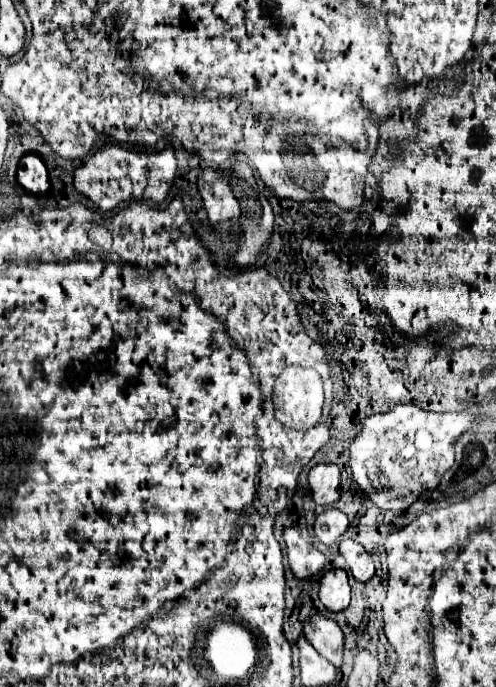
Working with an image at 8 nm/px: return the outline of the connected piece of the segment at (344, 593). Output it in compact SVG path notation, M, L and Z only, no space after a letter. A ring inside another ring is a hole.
M340 568L324 572L320 578L318 598L330 612L340 612L340 610L348 608L348 604L350 604L348 574Z

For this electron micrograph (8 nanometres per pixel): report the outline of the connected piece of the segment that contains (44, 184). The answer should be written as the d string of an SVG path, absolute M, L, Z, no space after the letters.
M38 154L22 156L22 160L18 164L18 182L30 194L46 194L50 190L48 170L44 166L44 160Z

